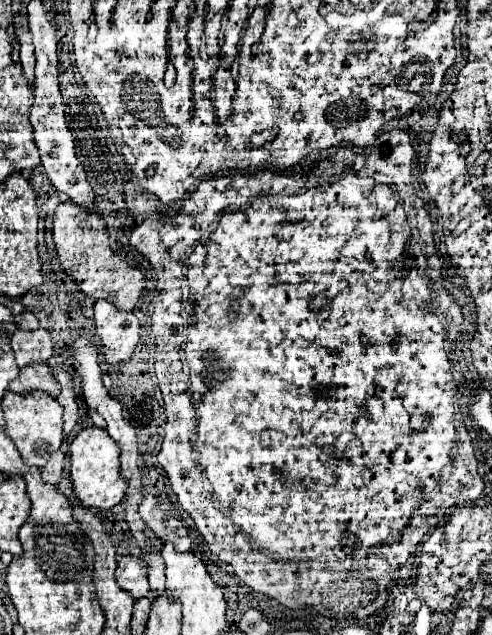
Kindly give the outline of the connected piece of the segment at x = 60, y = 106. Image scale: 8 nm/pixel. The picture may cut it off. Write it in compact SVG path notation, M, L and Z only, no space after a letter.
M33 92L35 104L31 108L31 124L35 128L35 144L41 154L41 164L51 180L51 184L59 190L65 192L75 204L85 206L89 212L97 212L93 204L93 190L87 182L85 170L81 162L75 156L75 144L73 136L69 132L68 124L65 124L65 102L63 102L63 92Z

